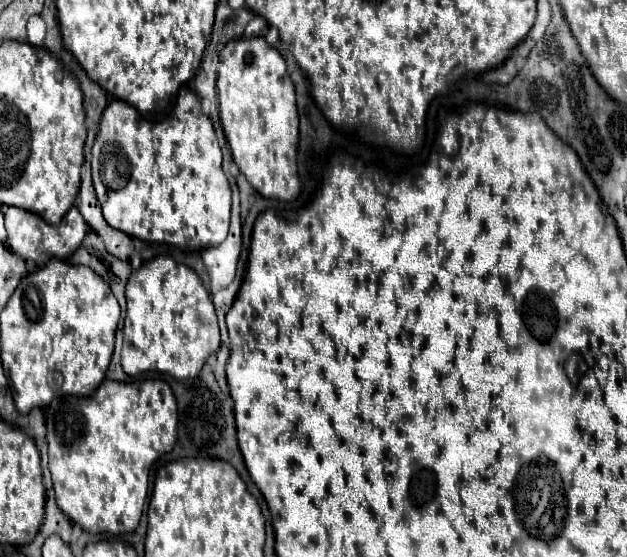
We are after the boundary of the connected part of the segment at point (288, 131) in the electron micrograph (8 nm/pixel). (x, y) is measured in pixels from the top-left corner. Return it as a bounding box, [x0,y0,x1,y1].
[217,36,301,200]

